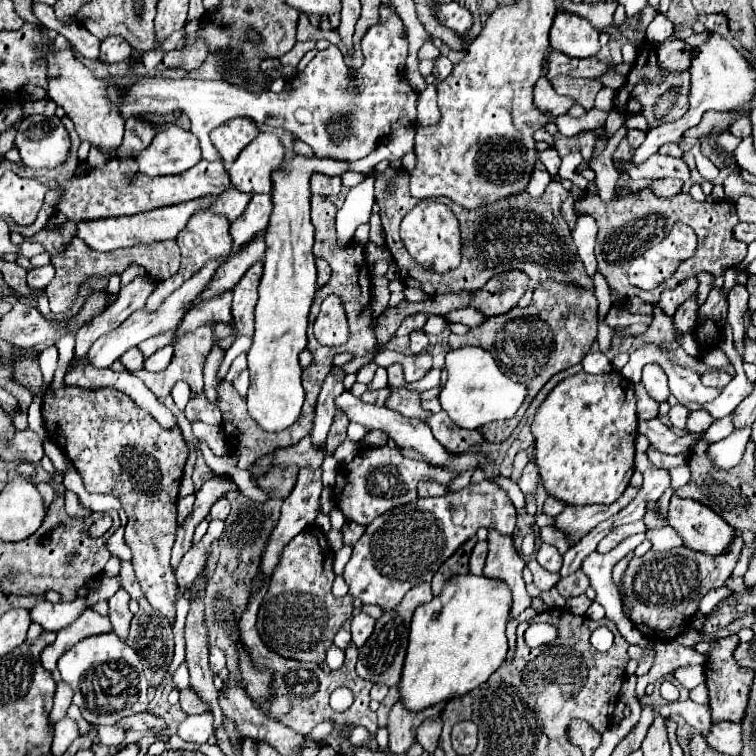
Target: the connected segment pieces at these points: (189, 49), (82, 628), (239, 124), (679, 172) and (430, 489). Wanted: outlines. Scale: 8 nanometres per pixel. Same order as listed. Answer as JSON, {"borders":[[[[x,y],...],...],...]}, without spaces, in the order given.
{"borders":[[[[200,19],[192,20],[184,26],[186,34],[186,46],[180,50],[166,53],[156,70],[168,70],[168,68],[180,68],[184,72],[192,72],[199,68],[208,54],[207,46],[198,37]]],[[[86,610],[80,614],[78,620],[74,620],[70,626],[62,628],[58,632],[58,638],[54,644],[50,644],[48,648],[44,648],[42,652],[42,664],[48,668],[48,670],[54,670],[56,668],[56,662],[58,658],[68,650],[72,648],[76,642],[88,638],[88,636],[96,636],[96,634],[108,634],[112,632],[112,624],[110,624],[110,618],[108,616],[100,616],[98,612],[94,610]]],[[[238,118],[238,120],[228,120],[226,124],[214,128],[214,132],[210,132],[210,140],[216,146],[216,150],[220,152],[224,164],[232,164],[238,154],[260,134],[258,126],[252,120],[246,118]]],[[[656,152],[654,156],[650,156],[642,164],[634,164],[630,160],[628,162],[620,160],[618,168],[622,172],[628,172],[628,176],[632,180],[640,180],[640,178],[678,178],[678,180],[686,182],[690,178],[690,170],[688,170],[688,166],[682,158],[664,156],[660,152]]],[[[422,480],[418,484],[418,496],[426,498],[426,496],[444,496],[448,492],[448,486],[442,486],[434,480]]]]}

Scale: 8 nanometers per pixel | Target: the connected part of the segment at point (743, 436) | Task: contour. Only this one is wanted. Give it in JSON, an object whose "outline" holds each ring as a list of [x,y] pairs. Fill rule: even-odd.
{"outline":[[[746,426],[746,428],[736,428],[728,438],[710,444],[708,456],[710,456],[710,458],[714,460],[714,464],[716,464],[718,468],[722,468],[722,470],[736,466],[736,464],[742,460],[744,446],[746,446],[746,442],[748,442],[748,438],[750,438],[750,432],[752,432],[750,426]]]}

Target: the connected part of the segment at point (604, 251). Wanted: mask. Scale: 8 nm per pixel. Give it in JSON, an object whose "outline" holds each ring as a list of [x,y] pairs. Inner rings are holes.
{"outline":[[[642,190],[636,194],[628,194],[626,198],[614,198],[610,202],[602,202],[598,196],[584,196],[582,200],[574,202],[574,212],[576,214],[588,214],[598,224],[598,236],[596,236],[598,272],[606,278],[606,282],[610,286],[612,300],[616,300],[616,298],[626,300],[626,296],[640,296],[642,300],[656,304],[660,299],[662,290],[674,288],[685,279],[696,278],[700,272],[710,272],[714,278],[718,278],[724,270],[738,266],[746,258],[746,244],[734,240],[734,236],[732,236],[732,228],[738,224],[738,214],[736,214],[734,202],[728,202],[728,200],[714,202],[714,204],[696,202],[696,200],[692,200],[690,194],[684,194],[684,192],[680,192],[678,196],[668,200],[668,198],[654,196],[650,190]],[[676,222],[684,222],[686,226],[690,226],[696,232],[696,236],[698,236],[696,256],[681,262],[678,270],[671,278],[666,279],[656,290],[644,292],[640,288],[630,286],[630,282],[626,278],[628,268],[618,268],[618,256],[620,256],[622,264],[628,264],[630,244],[634,244],[632,252],[638,252],[644,248],[646,240],[648,242],[650,240],[660,242]]]}

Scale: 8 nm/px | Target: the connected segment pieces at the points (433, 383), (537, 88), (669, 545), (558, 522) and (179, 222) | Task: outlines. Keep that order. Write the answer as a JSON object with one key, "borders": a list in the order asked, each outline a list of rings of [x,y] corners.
{"borders":[[[[432,368],[429,373],[421,380],[414,383],[406,383],[408,390],[418,390],[420,392],[438,387],[441,383],[441,369]]],[[[538,78],[538,82],[534,84],[534,106],[542,112],[542,114],[550,114],[550,116],[562,116],[570,110],[574,102],[570,98],[562,98],[558,96],[552,88],[550,82],[546,78]]],[[[672,526],[652,528],[646,532],[646,538],[652,542],[654,550],[672,550],[672,548],[682,546],[682,538],[676,534]]],[[[628,486],[624,496],[620,496],[614,504],[610,506],[588,506],[588,508],[570,508],[566,506],[556,518],[554,518],[554,528],[564,532],[570,546],[578,544],[578,540],[582,540],[594,526],[598,526],[602,520],[614,516],[616,512],[620,512],[624,506],[628,506],[628,502],[638,494],[636,488]]],[[[198,198],[166,208],[156,208],[146,214],[134,214],[134,216],[118,216],[118,218],[98,218],[98,220],[80,220],[76,222],[76,236],[86,242],[88,248],[94,252],[112,252],[118,248],[128,248],[136,244],[150,244],[158,240],[176,240],[178,232],[186,226],[186,220],[198,210],[208,208],[214,202],[214,198]]]]}

